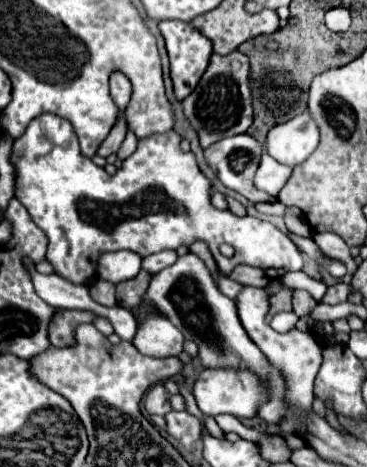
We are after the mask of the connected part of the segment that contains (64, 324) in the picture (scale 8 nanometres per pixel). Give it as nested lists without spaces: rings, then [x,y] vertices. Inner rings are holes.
[[[56,311],[50,321],[50,343],[56,347],[74,343],[74,327],[80,323],[92,323],[94,315],[90,311]]]

